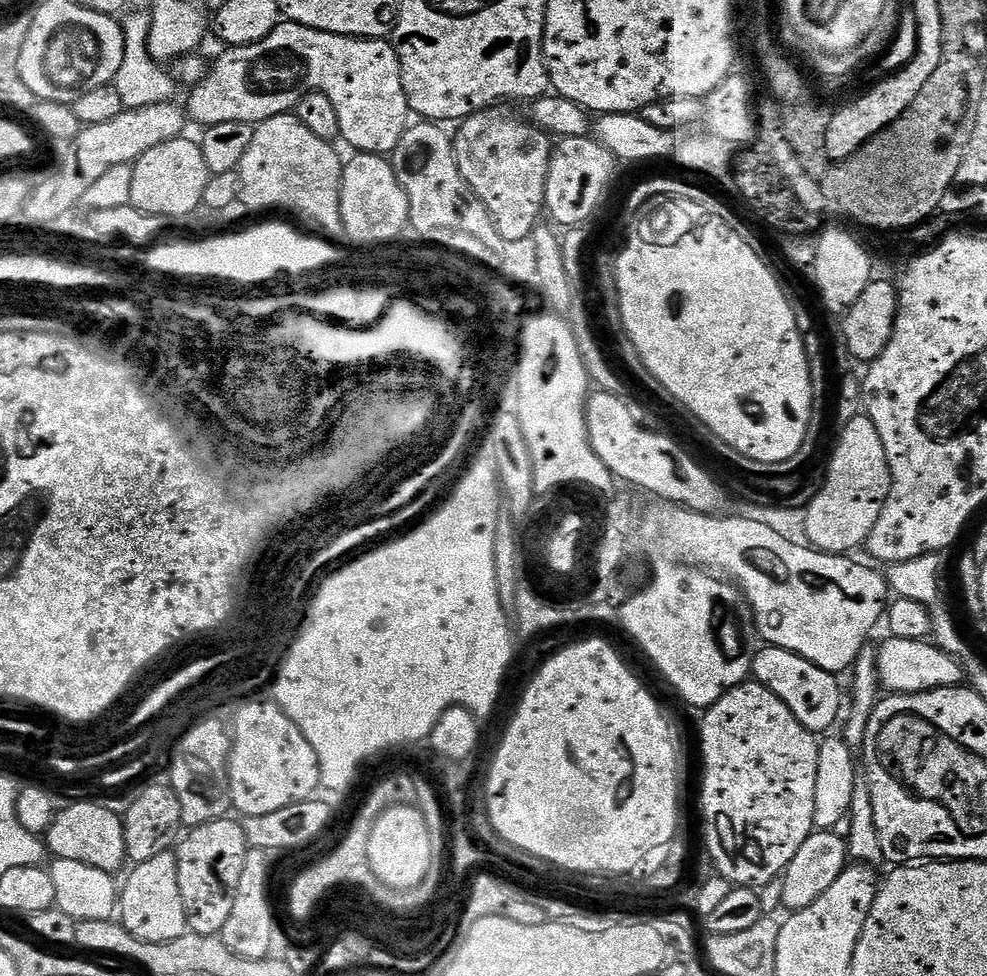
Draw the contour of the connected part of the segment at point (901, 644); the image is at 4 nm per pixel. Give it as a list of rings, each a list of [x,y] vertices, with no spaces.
[[[889,635],[887,639],[876,648],[876,676],[885,693],[913,696],[935,688],[954,688],[965,679],[965,669],[960,669],[961,661],[936,647],[935,643],[894,635]]]

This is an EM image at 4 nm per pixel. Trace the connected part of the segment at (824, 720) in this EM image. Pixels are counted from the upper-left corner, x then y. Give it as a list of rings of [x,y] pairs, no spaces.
[[[764,646],[761,649],[760,653],[752,656],[750,676],[755,683],[766,686],[766,690],[770,690],[770,694],[782,698],[782,702],[786,702],[790,714],[794,714],[794,718],[798,718],[798,722],[802,722],[802,726],[808,732],[824,734],[820,732],[834,727],[836,719],[838,719],[838,724],[842,716],[842,708],[840,712],[840,684],[836,681],[839,680],[837,673],[828,672],[822,666],[818,666],[790,650],[771,646]]]

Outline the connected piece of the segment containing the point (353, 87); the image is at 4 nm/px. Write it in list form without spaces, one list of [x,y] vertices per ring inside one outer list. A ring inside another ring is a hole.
[[[291,22],[280,23],[274,31],[266,34],[266,38],[262,38],[262,42],[224,50],[216,65],[213,68],[211,65],[203,78],[191,85],[189,92],[192,93],[188,96],[186,112],[200,126],[218,122],[250,122],[257,125],[275,116],[291,113],[305,92],[324,92],[326,98],[334,102],[343,143],[348,143],[356,152],[369,152],[382,157],[387,157],[398,146],[410,117],[396,49],[387,39],[362,40],[358,36],[339,36]]]

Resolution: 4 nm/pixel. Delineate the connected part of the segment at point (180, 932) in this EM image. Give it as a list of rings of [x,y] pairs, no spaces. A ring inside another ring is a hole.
[[[169,850],[158,854],[158,858],[150,858],[150,862],[142,862],[141,864],[135,865],[131,869],[133,872],[129,874],[125,880],[122,880],[122,887],[118,892],[118,920],[119,923],[123,924],[130,934],[134,934],[134,938],[138,938],[142,942],[150,942],[151,944],[170,944],[175,945],[178,938],[182,938],[185,932],[188,931],[188,915],[184,909],[184,903],[182,902],[182,894],[178,890],[178,862],[176,861],[175,851]]]

